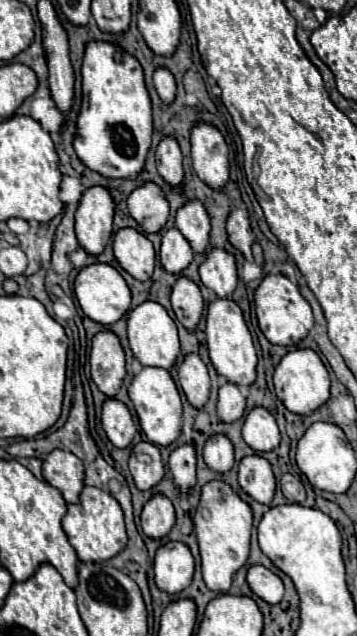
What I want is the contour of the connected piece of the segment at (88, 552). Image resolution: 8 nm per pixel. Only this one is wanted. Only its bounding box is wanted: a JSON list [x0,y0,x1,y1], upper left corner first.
[62,487,128,561]

